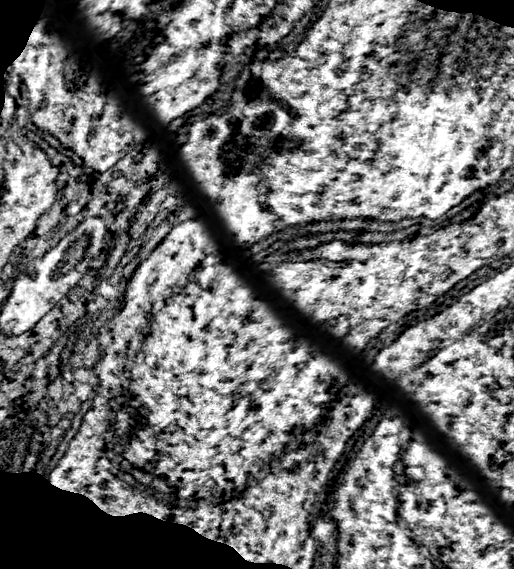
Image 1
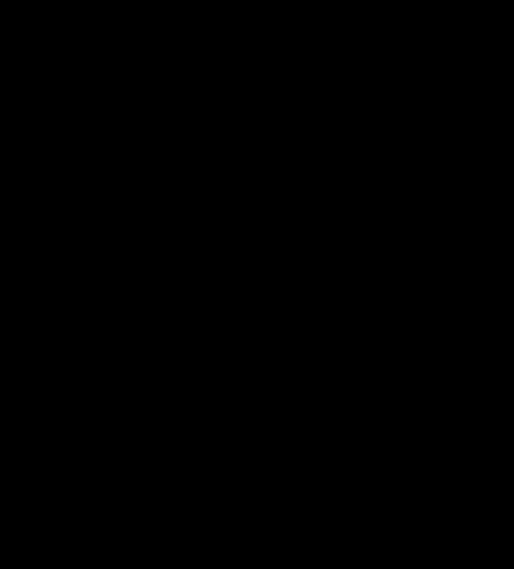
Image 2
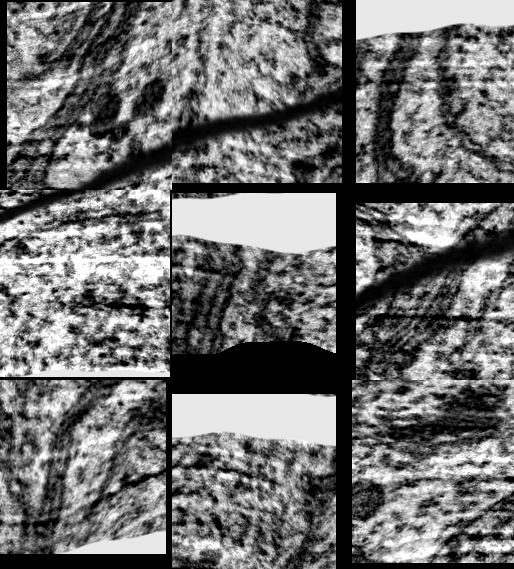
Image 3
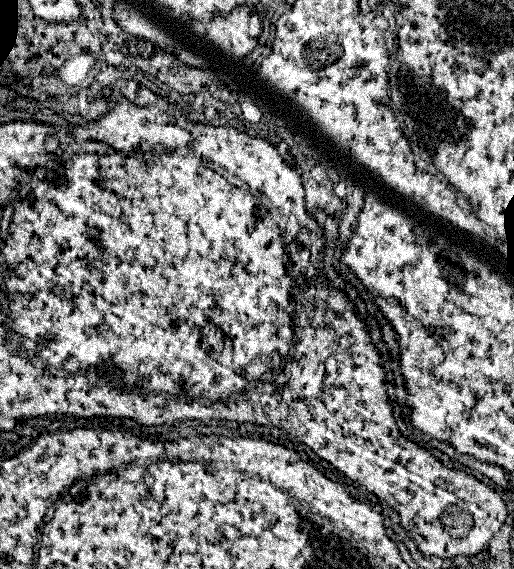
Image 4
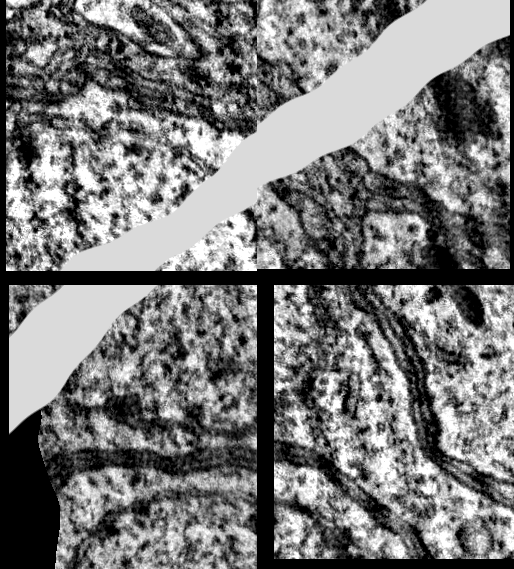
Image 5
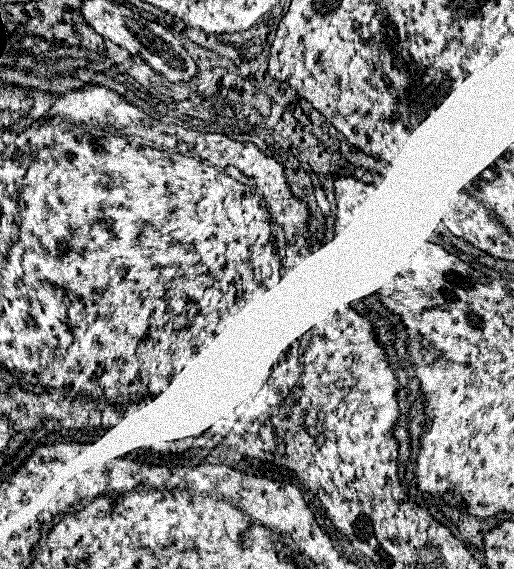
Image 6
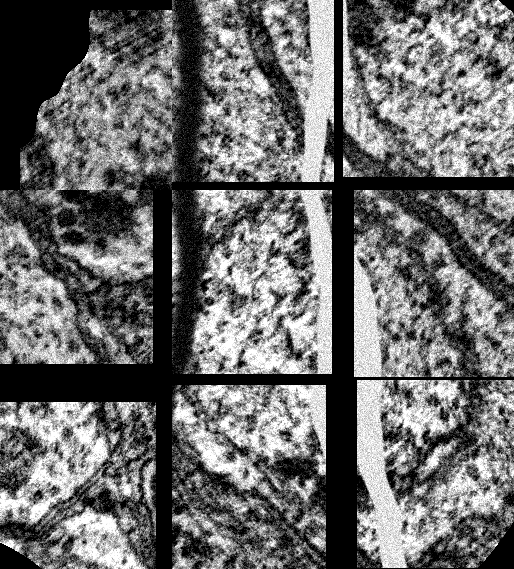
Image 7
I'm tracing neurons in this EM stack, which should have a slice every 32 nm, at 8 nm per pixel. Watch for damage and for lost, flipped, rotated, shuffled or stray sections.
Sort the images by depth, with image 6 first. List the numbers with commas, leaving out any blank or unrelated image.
6, 3, 5, 4, 7, 1

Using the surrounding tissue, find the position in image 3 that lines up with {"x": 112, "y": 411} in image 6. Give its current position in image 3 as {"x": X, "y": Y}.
{"x": 371, "y": 66}

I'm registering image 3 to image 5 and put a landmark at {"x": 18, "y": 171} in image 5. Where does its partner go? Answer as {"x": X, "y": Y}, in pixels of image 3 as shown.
{"x": 300, "y": 312}

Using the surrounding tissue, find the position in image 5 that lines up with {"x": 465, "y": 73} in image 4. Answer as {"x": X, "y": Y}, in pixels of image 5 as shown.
{"x": 492, "y": 71}

